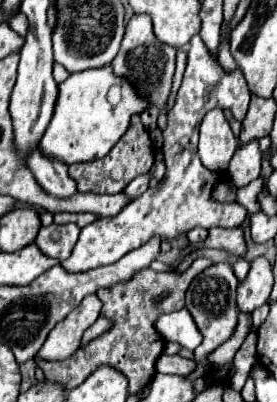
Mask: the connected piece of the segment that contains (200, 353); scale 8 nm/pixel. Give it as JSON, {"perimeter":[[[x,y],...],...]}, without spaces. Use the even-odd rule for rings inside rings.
{"perimeter":[[[212,264],[202,274],[198,274],[190,288],[186,290],[186,310],[192,314],[198,330],[204,334],[202,344],[194,350],[194,362],[202,362],[214,352],[220,344],[232,338],[238,324],[238,306],[236,306],[236,286],[238,280],[232,272],[230,264]]]}

